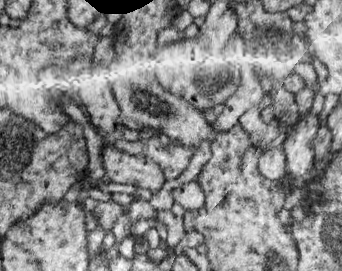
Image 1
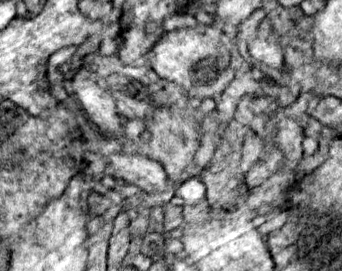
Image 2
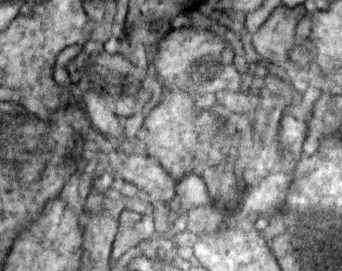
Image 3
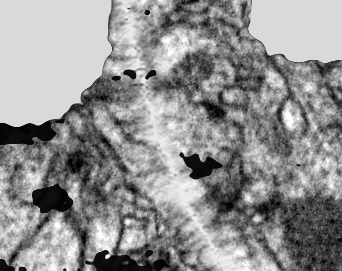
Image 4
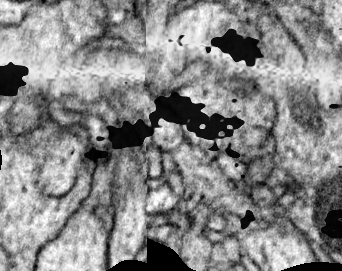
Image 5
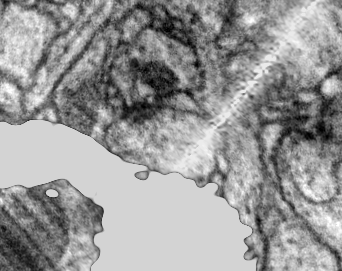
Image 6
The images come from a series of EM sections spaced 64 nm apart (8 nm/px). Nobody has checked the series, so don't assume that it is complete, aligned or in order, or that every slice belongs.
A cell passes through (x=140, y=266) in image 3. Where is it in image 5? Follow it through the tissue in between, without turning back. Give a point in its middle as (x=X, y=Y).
(x=161, y=233)

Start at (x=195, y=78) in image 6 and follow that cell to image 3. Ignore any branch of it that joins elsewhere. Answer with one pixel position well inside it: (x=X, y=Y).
(x=199, y=62)

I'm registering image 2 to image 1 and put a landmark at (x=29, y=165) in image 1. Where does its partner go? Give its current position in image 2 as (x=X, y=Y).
(x=27, y=153)

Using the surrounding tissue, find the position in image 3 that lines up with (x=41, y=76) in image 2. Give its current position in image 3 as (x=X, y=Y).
(x=50, y=80)

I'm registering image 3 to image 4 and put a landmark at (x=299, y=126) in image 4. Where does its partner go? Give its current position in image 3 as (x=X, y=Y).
(x=302, y=132)

